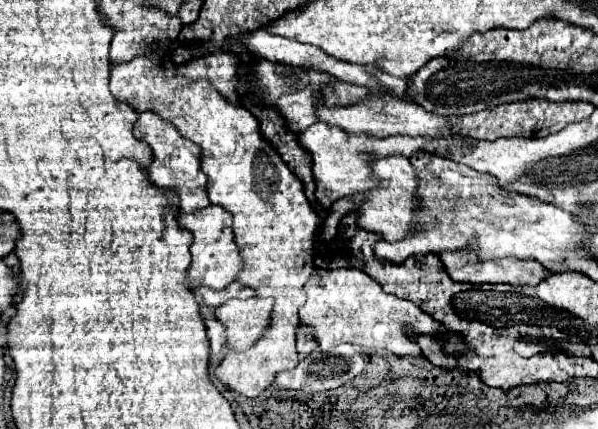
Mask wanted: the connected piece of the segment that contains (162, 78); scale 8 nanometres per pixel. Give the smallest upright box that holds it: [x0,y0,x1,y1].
[111,51,321,397]

